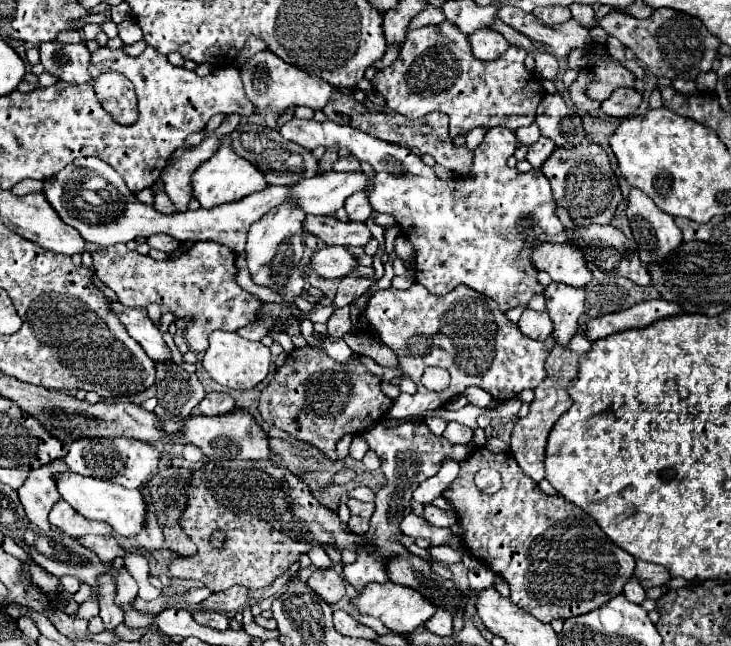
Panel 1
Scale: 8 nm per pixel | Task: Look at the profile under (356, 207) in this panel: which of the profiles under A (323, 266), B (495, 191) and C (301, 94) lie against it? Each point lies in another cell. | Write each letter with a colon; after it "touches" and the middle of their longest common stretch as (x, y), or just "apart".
A: apart
B: touches (369, 201)
C: apart

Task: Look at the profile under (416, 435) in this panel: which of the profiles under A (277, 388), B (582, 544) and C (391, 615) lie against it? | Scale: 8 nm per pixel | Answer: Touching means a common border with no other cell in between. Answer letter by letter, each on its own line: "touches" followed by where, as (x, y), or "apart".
A: touches (368, 426)
B: touches (465, 457)
C: touches (372, 581)

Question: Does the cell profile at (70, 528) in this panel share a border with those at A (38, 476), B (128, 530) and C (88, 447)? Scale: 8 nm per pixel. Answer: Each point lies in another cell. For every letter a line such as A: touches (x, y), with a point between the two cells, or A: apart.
A: touches (49, 513)
B: touches (87, 517)
C: apart

